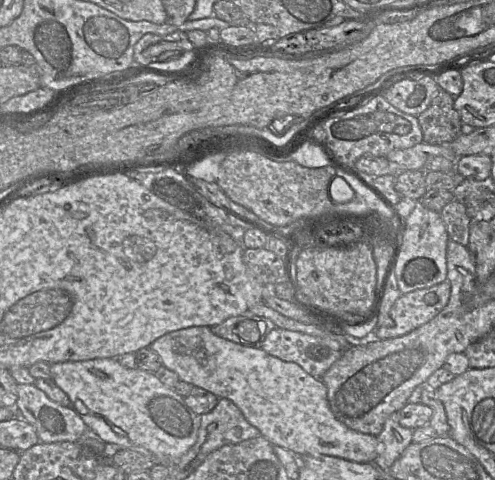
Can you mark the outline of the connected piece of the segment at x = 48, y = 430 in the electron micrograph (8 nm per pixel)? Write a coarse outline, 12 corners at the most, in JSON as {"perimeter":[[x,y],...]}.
{"perimeter":[[17,383],[16,410],[40,443],[77,442],[88,430],[73,407]]}

